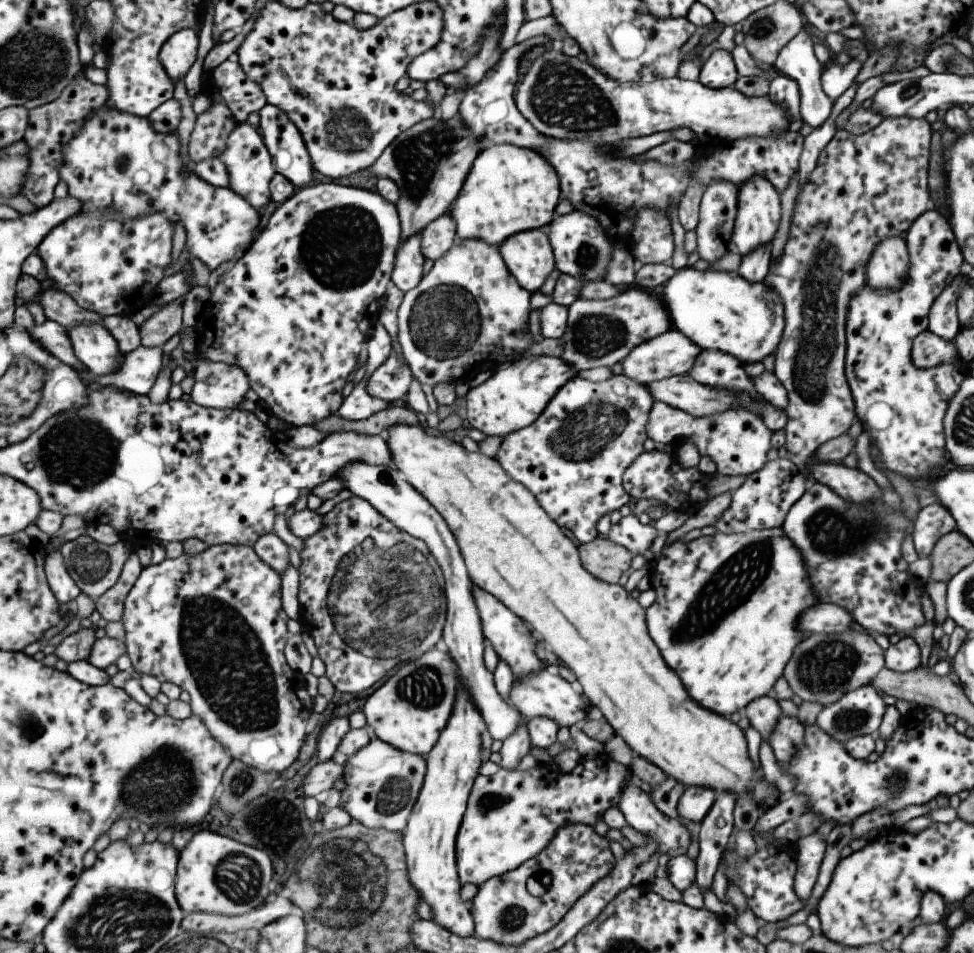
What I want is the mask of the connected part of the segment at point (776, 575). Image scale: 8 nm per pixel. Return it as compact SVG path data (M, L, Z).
M782 528L732 534L717 532L713 536L703 536L697 540L692 540L692 542L678 540L678 542L674 542L674 544L665 546L662 549L662 554L656 560L656 564L651 567L648 578L650 579L651 589L656 592L655 602L652 606L645 609L646 626L648 626L650 636L658 644L666 664L670 668L674 668L678 672L678 676L682 678L688 694L698 704L702 704L704 708L710 708L710 710L714 710L714 712L718 712L724 717L730 717L737 711L741 712L752 700L770 694L775 683L783 676L784 668L790 661L790 658L792 658L794 648L801 644L802 639L805 638L802 636L802 632L798 632L798 618L800 618L800 614L806 608L819 604L818 598L816 598L816 594L812 590L812 584L810 584L810 574L806 570L806 564L804 564L804 560L800 556L798 548L790 542L790 538L785 536Z

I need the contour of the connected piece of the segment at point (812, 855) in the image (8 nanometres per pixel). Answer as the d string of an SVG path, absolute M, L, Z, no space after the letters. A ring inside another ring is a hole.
M816 832L797 842L798 858L795 862L798 868L794 878L794 892L802 902L807 902L811 897L825 856L826 843L827 840L823 840Z

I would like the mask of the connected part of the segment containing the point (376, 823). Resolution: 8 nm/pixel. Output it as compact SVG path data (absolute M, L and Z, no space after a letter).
M373 736L345 762L346 786L341 791L341 808L366 828L402 833L422 789L426 770L425 757L397 750Z

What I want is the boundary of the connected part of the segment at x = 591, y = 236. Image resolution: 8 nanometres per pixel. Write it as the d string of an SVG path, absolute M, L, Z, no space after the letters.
M573 211L565 216L555 216L549 226L547 236L556 260L556 269L576 280L603 281L612 258L612 244L608 242L600 222L584 212Z

